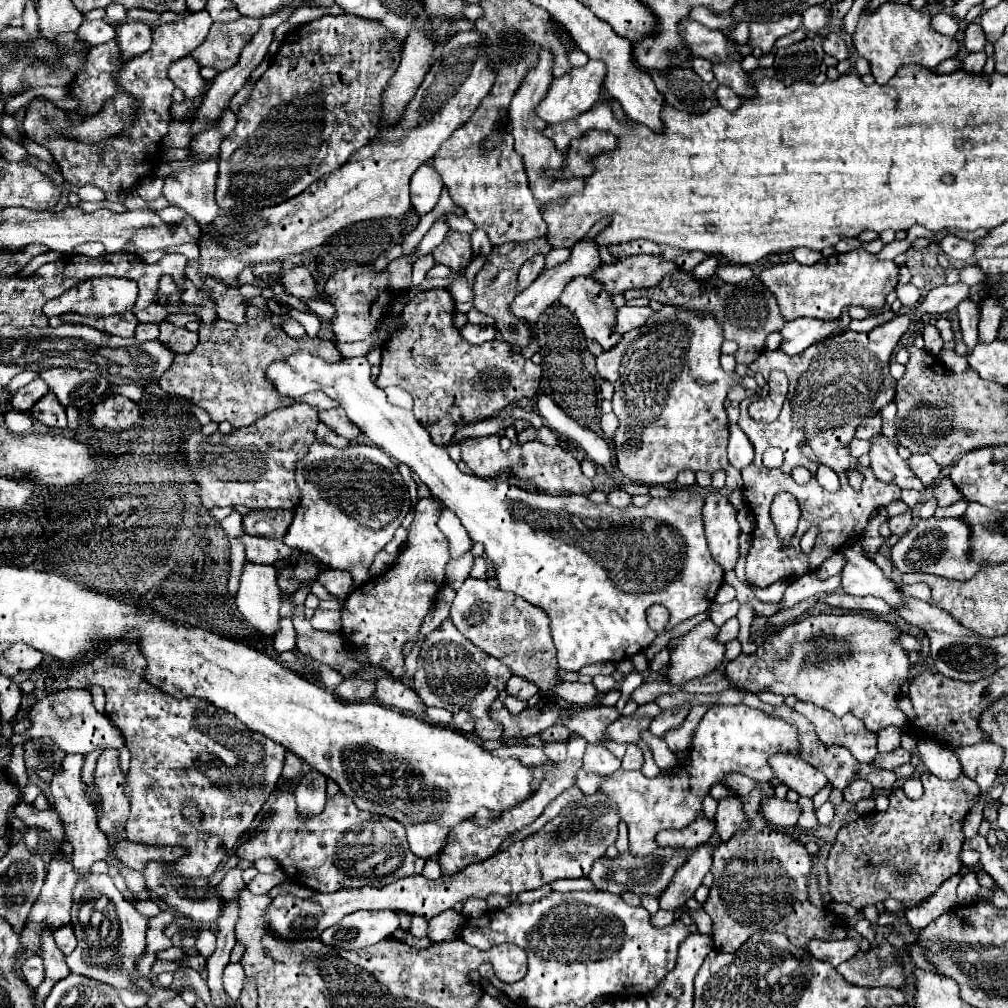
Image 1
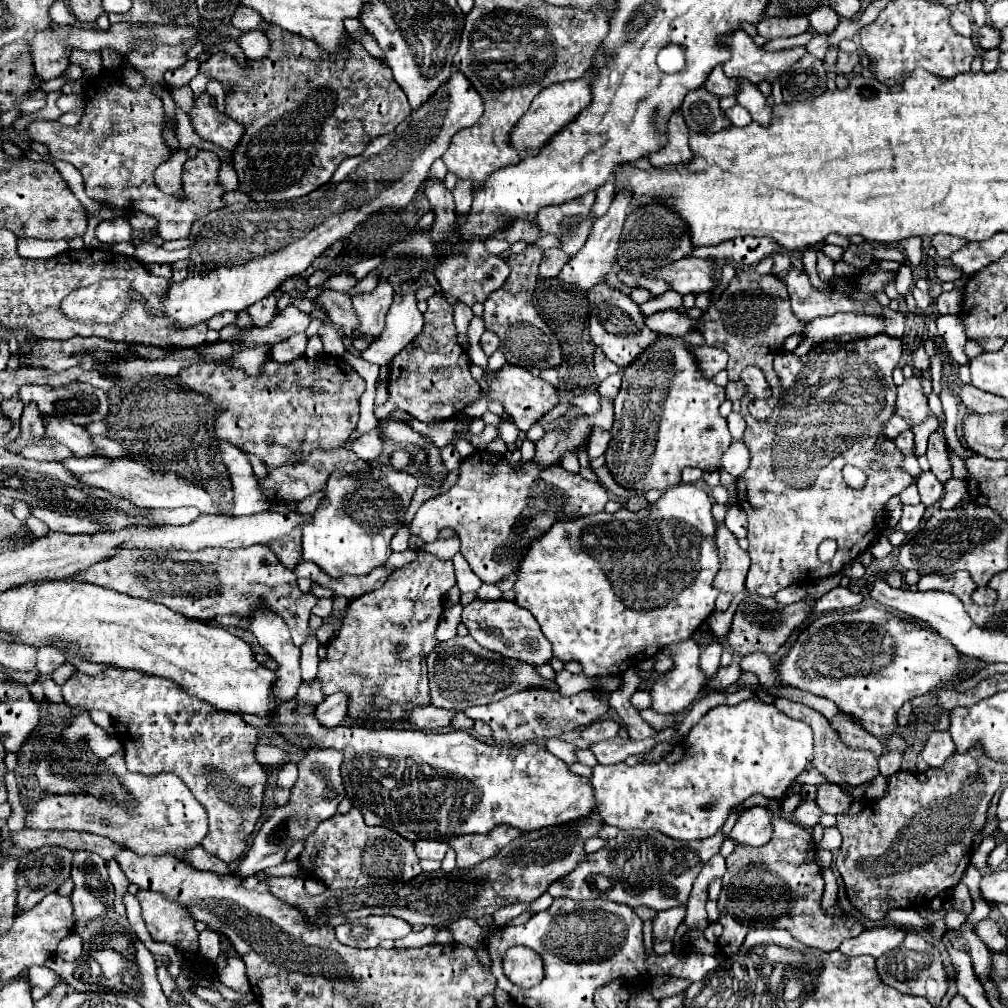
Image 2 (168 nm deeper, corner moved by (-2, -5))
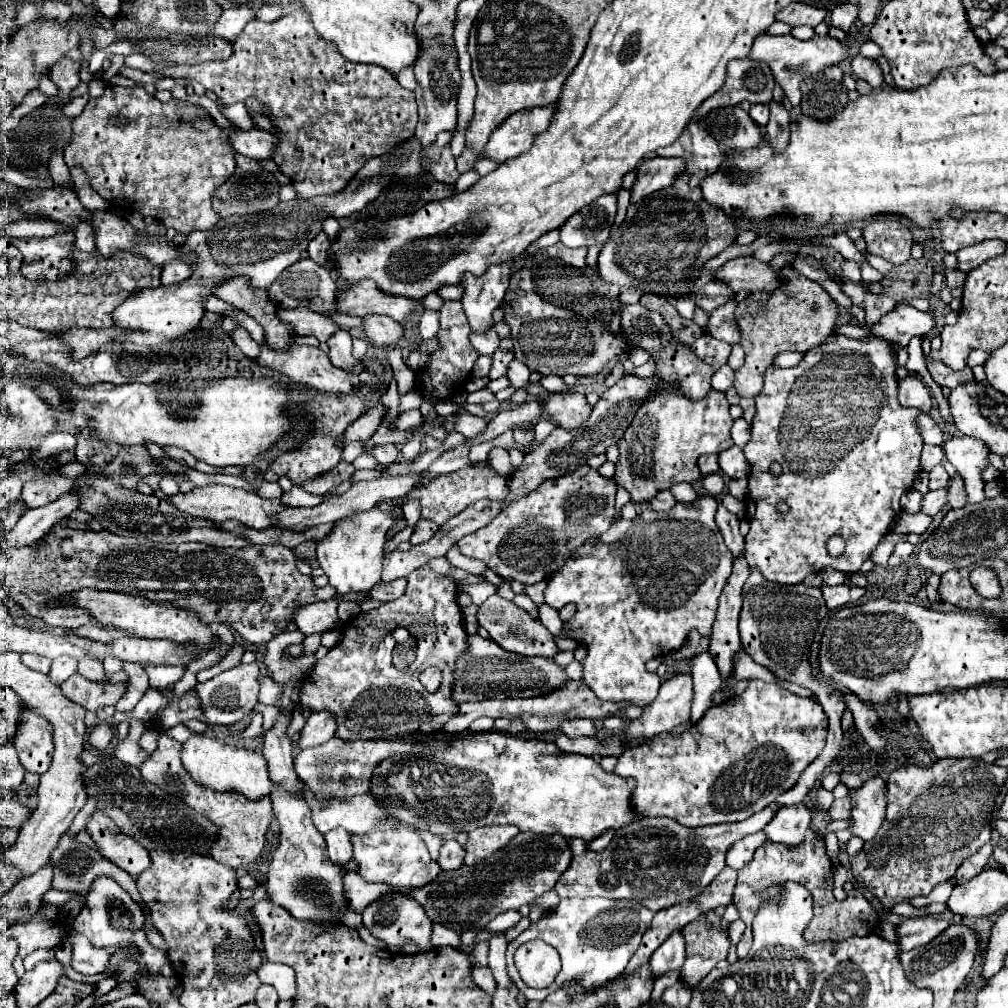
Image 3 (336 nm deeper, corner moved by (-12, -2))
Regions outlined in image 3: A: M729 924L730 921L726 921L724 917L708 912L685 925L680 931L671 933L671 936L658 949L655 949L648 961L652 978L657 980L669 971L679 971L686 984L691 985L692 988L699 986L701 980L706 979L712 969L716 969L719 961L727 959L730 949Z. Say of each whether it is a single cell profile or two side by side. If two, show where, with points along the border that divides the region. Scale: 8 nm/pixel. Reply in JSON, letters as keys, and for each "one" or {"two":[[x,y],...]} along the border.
{"A":{"two":[[680,931],[685,945],[685,958],[680,968],[681,971]]}}

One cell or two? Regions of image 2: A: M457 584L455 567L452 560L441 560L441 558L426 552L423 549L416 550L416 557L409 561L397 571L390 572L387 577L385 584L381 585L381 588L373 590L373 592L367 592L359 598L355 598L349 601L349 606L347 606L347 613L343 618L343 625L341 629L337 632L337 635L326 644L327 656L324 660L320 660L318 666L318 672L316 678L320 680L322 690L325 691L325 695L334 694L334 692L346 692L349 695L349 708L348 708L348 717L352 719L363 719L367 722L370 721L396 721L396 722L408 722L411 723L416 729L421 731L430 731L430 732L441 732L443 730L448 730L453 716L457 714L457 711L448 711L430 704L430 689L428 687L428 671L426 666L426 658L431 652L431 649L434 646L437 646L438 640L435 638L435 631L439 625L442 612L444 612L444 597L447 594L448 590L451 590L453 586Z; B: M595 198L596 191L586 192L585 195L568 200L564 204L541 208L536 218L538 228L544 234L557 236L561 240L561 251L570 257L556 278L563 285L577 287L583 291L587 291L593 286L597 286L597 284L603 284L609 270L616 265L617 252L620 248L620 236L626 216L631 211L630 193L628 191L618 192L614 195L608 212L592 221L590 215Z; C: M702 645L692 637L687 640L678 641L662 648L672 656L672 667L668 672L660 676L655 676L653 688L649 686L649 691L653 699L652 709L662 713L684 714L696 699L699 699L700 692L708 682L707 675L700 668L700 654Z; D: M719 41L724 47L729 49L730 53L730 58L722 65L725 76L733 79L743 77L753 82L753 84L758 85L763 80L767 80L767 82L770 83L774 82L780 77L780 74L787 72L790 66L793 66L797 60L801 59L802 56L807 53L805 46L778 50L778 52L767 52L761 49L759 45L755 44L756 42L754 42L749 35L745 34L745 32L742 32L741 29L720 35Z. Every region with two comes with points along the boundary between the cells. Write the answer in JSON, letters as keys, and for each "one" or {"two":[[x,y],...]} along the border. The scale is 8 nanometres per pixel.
{"A":{"two":[[429,703],[415,705],[410,710],[407,721]]},"B":{"two":[[593,221],[580,250],[570,257]]},"C":"one","D":"one"}

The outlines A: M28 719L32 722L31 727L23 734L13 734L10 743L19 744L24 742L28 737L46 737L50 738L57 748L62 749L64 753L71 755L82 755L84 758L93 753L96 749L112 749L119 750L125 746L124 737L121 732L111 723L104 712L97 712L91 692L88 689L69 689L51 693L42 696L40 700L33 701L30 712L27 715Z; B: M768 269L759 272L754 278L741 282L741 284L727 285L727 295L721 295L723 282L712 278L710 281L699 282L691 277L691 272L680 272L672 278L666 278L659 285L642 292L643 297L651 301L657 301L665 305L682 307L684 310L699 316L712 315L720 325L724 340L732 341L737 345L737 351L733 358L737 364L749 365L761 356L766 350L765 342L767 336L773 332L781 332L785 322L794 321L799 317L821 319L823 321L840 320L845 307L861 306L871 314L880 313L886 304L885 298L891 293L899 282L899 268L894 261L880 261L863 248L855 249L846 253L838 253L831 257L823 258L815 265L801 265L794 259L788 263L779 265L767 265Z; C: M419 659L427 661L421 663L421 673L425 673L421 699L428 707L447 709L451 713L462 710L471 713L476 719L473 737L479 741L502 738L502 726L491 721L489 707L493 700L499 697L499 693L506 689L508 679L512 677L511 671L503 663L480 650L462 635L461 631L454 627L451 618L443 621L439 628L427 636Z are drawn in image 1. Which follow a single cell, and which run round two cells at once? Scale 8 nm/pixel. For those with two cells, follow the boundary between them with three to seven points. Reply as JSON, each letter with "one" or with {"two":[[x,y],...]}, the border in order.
{"A":"one","B":{"two":[[758,274],[759,279],[774,295],[780,314],[785,321]]},"C":"one"}

